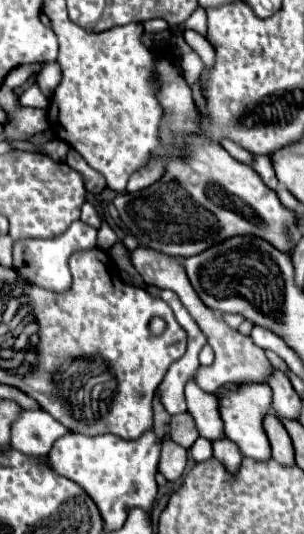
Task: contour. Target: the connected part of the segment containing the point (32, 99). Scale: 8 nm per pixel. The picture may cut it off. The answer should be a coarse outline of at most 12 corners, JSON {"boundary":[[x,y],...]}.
{"boundary":[[36,83],[20,95],[26,107],[48,107],[48,97]]}

